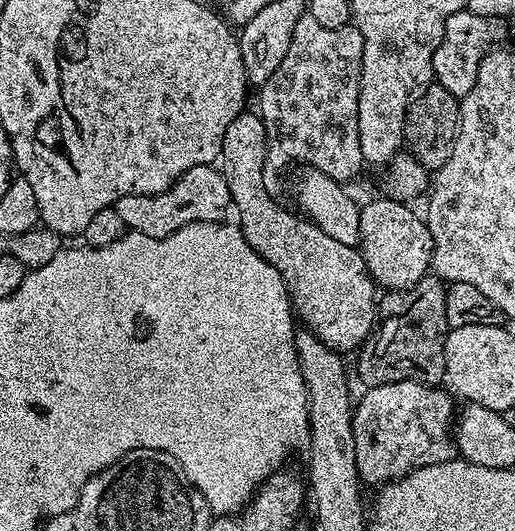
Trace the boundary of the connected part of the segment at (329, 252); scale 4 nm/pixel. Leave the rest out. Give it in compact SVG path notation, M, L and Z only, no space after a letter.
M254 111L238 113L236 119L228 125L224 133L224 142L221 143L221 158L219 168L222 177L228 185L231 204L235 212L238 211L236 223L245 237L245 241L270 265L280 272L282 282L290 296L293 312L303 323L303 326L328 347L348 353L357 350L373 333L377 320L376 286L372 281L367 265L364 263L360 249L350 244L341 243L338 239L320 231L309 218L284 209L275 199L275 196L264 187L264 159L267 157L267 129L261 116Z

